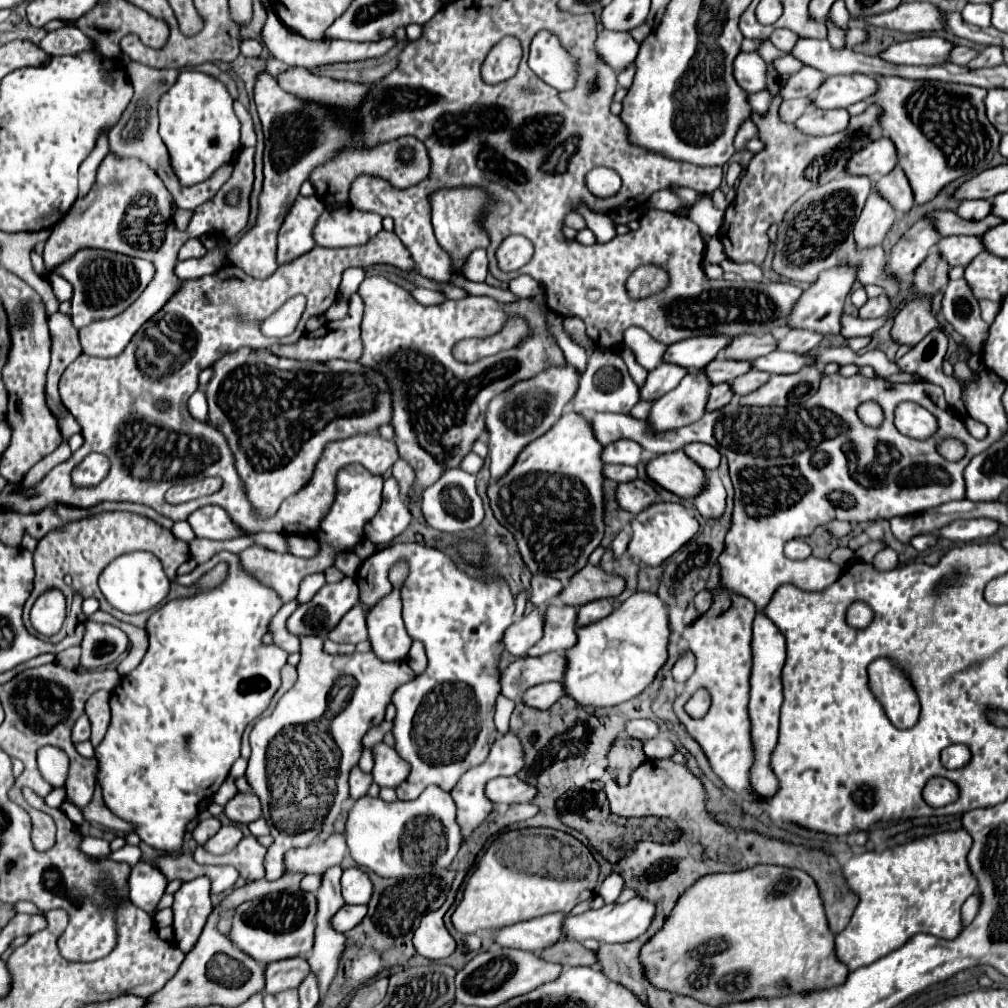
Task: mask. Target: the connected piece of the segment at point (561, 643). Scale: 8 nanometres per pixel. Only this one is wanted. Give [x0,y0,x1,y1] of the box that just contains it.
[528,605,578,657]

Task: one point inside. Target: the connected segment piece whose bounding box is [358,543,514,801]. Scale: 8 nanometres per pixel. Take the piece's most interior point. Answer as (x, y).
(444, 726)

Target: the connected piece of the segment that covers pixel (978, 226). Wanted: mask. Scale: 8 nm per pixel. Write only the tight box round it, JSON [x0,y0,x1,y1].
[930,209,1004,237]

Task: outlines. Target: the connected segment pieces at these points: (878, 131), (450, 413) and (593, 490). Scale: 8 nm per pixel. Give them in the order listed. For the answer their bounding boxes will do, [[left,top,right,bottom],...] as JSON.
[[718,97,882,265],[358,275,566,487],[488,413,604,585]]

